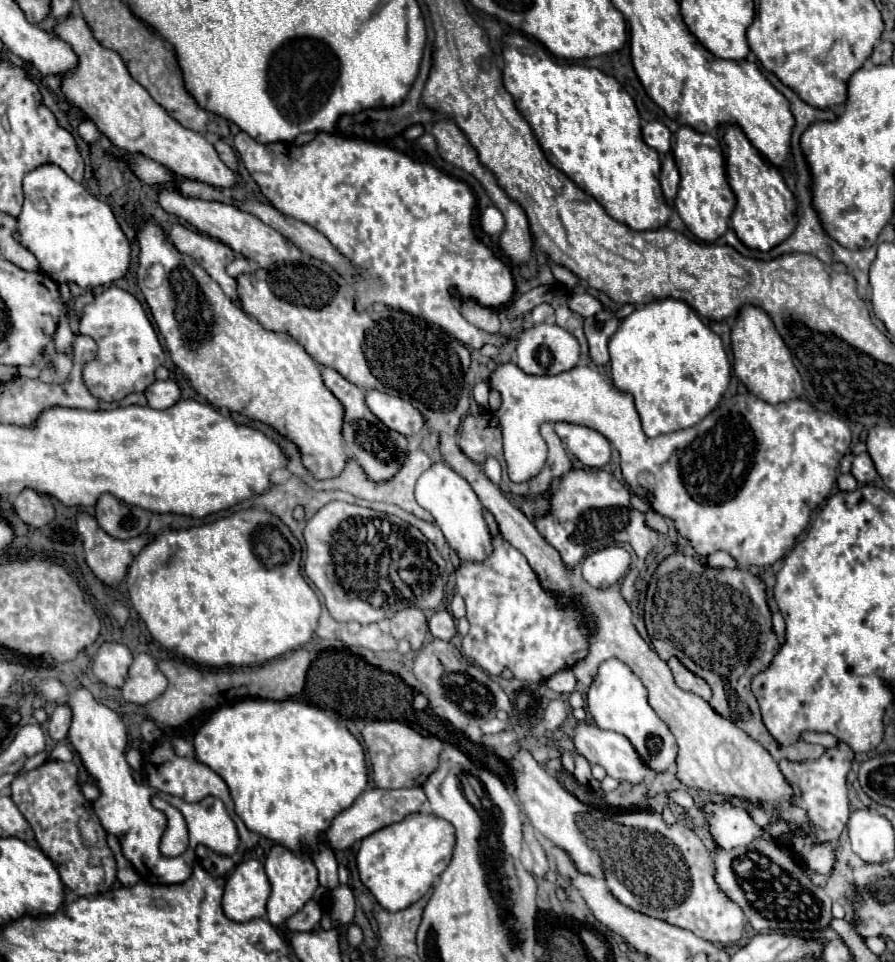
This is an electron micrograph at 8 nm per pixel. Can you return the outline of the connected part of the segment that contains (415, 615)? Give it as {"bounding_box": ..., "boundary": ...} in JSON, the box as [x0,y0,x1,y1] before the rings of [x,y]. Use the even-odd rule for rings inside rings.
{"bounding_box":[389,607,427,651],"boundary":[[[409,607],[403,611],[397,611],[391,619],[389,619],[389,627],[391,627],[391,635],[397,641],[409,641],[413,651],[419,651],[425,635],[427,635],[427,619],[425,613],[421,609]]]}

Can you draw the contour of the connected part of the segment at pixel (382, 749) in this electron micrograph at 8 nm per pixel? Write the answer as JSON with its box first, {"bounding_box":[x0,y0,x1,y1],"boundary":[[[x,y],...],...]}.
{"bounding_box":[361,721,443,789],"boundary":[[[369,721],[365,723],[361,735],[369,751],[369,761],[373,765],[373,781],[379,789],[421,787],[427,781],[429,773],[437,769],[437,761],[443,749],[443,743],[437,737],[423,737],[399,721]]]}

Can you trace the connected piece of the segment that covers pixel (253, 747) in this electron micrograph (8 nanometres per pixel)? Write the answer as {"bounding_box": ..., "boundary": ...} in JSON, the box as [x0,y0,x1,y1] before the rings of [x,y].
{"bounding_box":[193,699,367,889],"boundary":[[[243,699],[215,709],[195,733],[193,747],[195,757],[209,765],[227,783],[235,801],[235,813],[243,819],[249,831],[281,843],[291,851],[311,851],[311,859],[319,871],[319,883],[329,889],[339,885],[335,855],[329,847],[319,845],[319,833],[331,825],[337,813],[351,807],[367,787],[363,747],[345,727],[327,717],[321,709],[293,699]]]}

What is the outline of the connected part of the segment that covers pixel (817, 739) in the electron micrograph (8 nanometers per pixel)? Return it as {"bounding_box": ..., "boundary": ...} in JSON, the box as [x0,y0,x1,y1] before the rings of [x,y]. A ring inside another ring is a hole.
{"bounding_box":[801,733,837,747],"boundary":[[[801,733],[801,739],[805,739],[807,743],[821,743],[821,745],[827,745],[827,747],[837,745],[835,737],[829,735],[829,733]]]}

